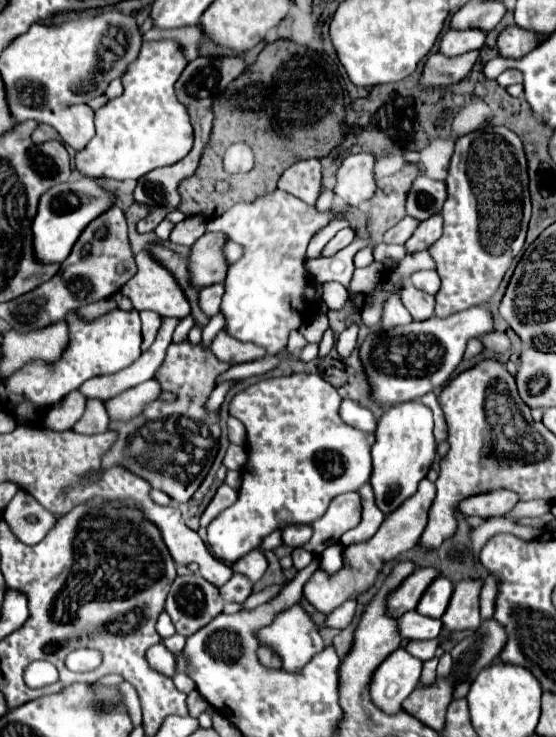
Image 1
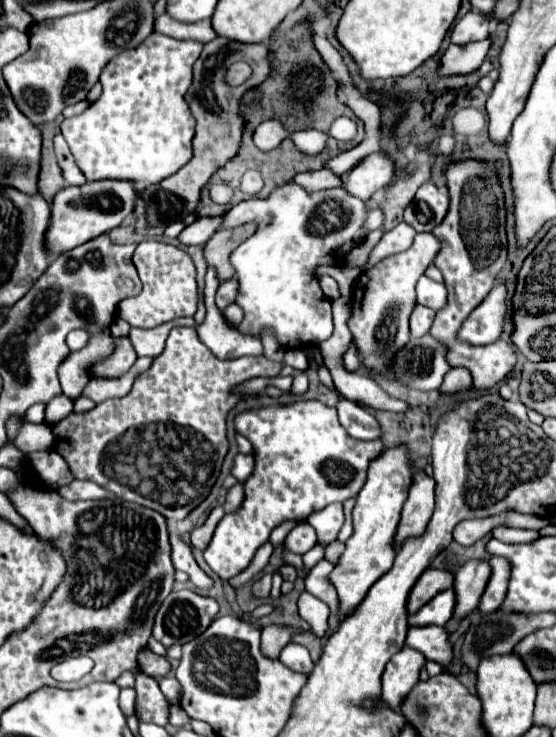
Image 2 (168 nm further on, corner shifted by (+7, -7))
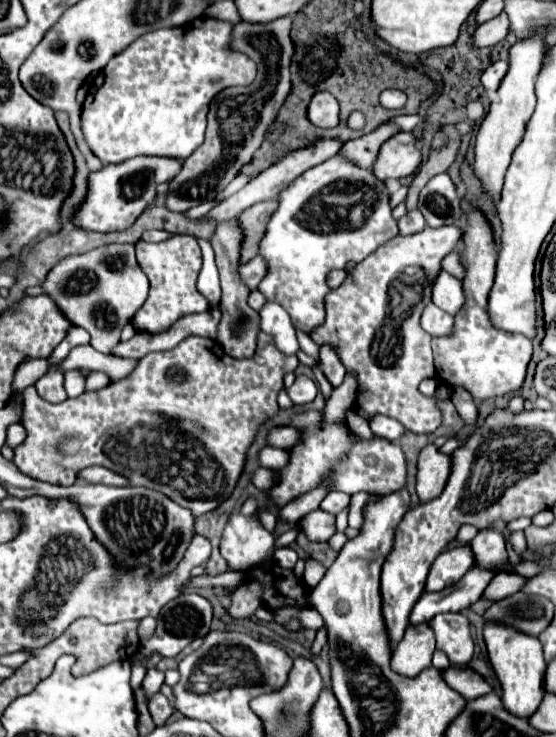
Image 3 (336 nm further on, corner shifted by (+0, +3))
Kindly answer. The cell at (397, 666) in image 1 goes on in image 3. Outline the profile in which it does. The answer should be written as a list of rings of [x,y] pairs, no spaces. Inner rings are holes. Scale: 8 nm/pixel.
[[[428,624],[410,626],[392,652],[390,668],[400,676],[418,676],[422,670],[432,666],[434,650],[432,628],[428,628]]]

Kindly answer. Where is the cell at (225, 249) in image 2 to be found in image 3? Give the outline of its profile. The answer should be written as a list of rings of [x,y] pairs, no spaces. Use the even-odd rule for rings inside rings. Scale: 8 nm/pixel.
[[[274,200],[258,202],[258,204],[250,206],[250,208],[246,208],[238,216],[238,226],[242,230],[240,264],[246,264],[248,260],[252,260],[256,256],[256,244],[260,242],[260,236],[264,234],[264,228],[268,224],[266,210],[268,210],[268,216],[272,216],[272,212],[276,210],[276,202]]]

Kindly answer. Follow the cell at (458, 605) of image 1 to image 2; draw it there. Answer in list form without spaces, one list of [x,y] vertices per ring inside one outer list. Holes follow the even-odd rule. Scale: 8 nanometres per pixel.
[[[469,560],[457,570],[455,584],[453,584],[457,594],[455,618],[461,620],[473,608],[479,606],[479,600],[487,588],[489,576],[491,576],[491,566],[487,560]]]

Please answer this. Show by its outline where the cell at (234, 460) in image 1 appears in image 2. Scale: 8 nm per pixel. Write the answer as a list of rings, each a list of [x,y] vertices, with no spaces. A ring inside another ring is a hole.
[[[237,454],[231,474],[233,474],[239,482],[245,482],[245,480],[251,476],[253,468],[255,468],[255,456],[251,456],[251,454]]]

